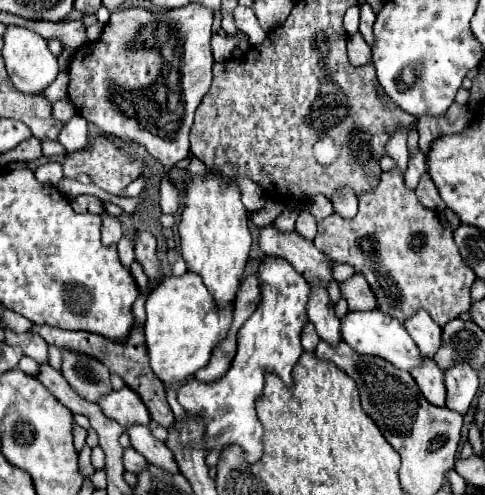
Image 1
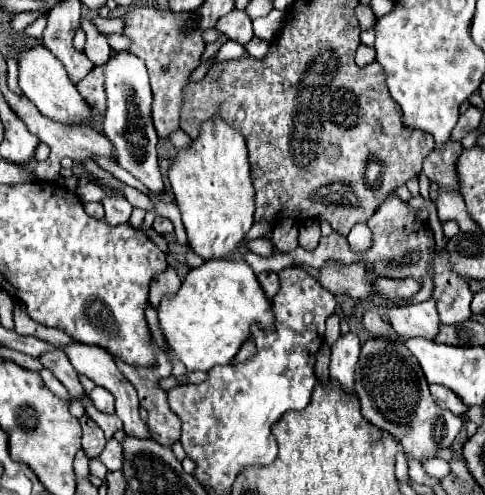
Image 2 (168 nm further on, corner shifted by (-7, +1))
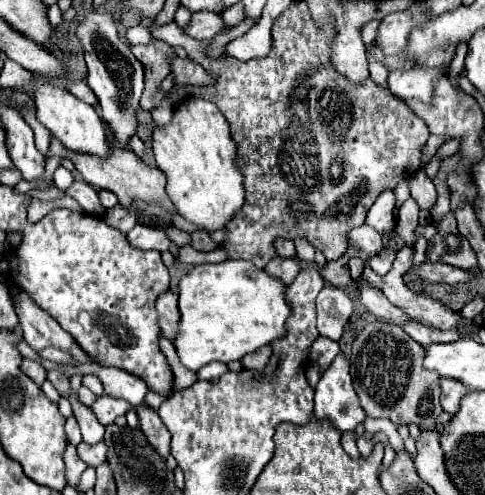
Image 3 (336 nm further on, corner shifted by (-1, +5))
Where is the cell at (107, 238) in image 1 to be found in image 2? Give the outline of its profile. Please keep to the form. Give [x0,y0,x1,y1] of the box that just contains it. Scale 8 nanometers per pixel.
[101,195,133,225]

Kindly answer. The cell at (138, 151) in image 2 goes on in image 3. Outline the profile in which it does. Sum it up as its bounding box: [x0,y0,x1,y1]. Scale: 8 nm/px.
[77,9,143,151]

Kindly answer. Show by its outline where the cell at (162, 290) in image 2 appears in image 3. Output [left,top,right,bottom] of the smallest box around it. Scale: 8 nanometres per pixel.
[155,291,177,341]

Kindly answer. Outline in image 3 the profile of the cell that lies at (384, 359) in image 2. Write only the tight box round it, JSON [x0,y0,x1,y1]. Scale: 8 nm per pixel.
[351,321,443,431]

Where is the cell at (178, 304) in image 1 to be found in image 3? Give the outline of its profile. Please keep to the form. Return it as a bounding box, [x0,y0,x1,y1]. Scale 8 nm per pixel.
[175,259,291,371]

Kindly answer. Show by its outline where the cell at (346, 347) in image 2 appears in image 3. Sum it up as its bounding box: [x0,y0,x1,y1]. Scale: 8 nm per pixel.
[315,353,365,431]

